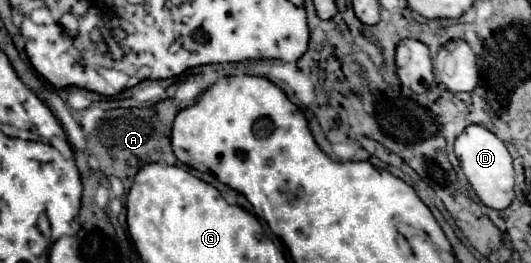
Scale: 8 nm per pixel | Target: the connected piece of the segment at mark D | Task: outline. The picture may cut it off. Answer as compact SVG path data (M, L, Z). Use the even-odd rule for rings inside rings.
M468 126L454 142L454 154L476 196L494 210L504 210L514 200L514 168L504 142L484 126Z

